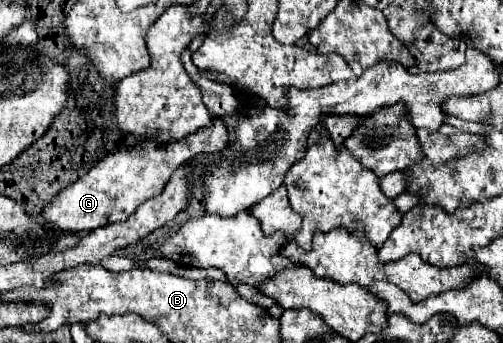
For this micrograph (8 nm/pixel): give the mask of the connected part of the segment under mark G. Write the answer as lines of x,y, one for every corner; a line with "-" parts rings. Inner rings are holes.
215,119
211,127
197,131
197,135
187,135
177,143
169,143
167,147
157,147
153,141
143,141
133,149
119,149
103,157
91,171
87,171
81,179
61,189
41,211
41,221
49,225
57,225
57,229
65,233
81,233
93,231
97,227
105,227
109,223
125,221
139,205
147,199
157,197
171,175
197,153
215,153
227,147
229,135
225,123

